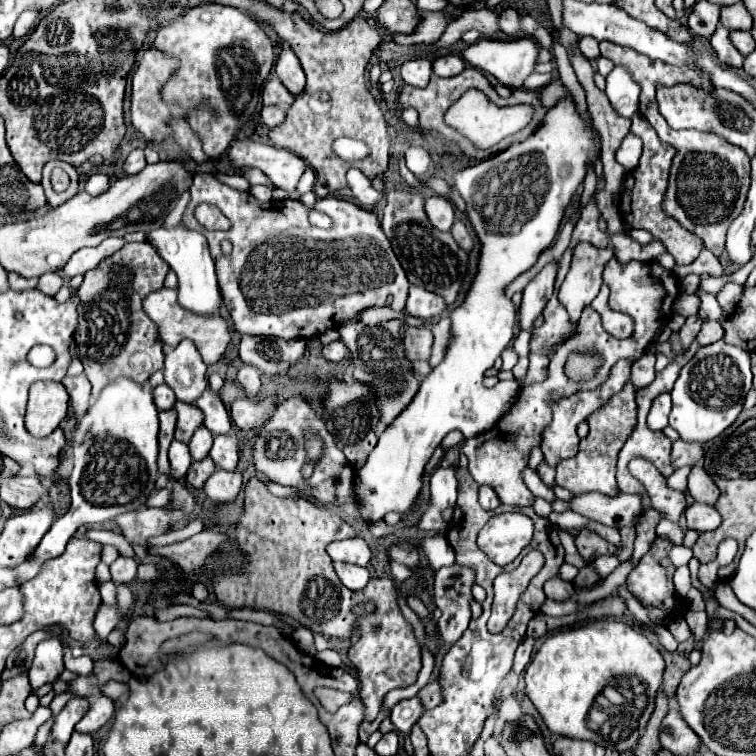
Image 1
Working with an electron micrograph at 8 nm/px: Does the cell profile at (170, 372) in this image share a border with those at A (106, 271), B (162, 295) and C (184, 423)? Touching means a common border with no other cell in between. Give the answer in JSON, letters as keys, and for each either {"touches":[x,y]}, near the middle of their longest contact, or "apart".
{"A":{"touches":[163,360]},"B":{"touches":[194,346]},"C":{"touches":[185,402]}}

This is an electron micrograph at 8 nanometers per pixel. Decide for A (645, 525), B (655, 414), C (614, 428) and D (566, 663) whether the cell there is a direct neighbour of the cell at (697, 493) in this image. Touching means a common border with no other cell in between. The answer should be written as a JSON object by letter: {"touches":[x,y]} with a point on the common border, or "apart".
{"A":"apart","B":"apart","C":"apart","D":"apart"}

